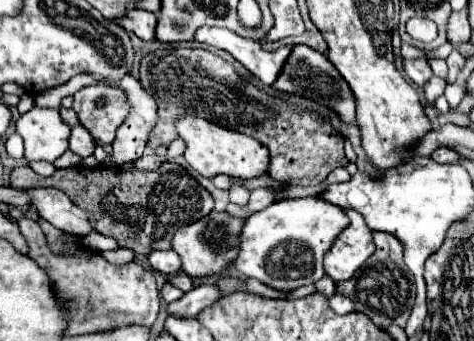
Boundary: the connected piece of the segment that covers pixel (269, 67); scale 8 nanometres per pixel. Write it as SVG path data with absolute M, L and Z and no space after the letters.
M206 26L198 30L196 40L230 52L240 64L244 64L256 78L260 78L268 86L276 82L278 74L282 72L292 48L294 48L292 44L288 44L274 52L266 52L266 50L262 50L262 46L258 42L246 40L224 28L206 28Z

